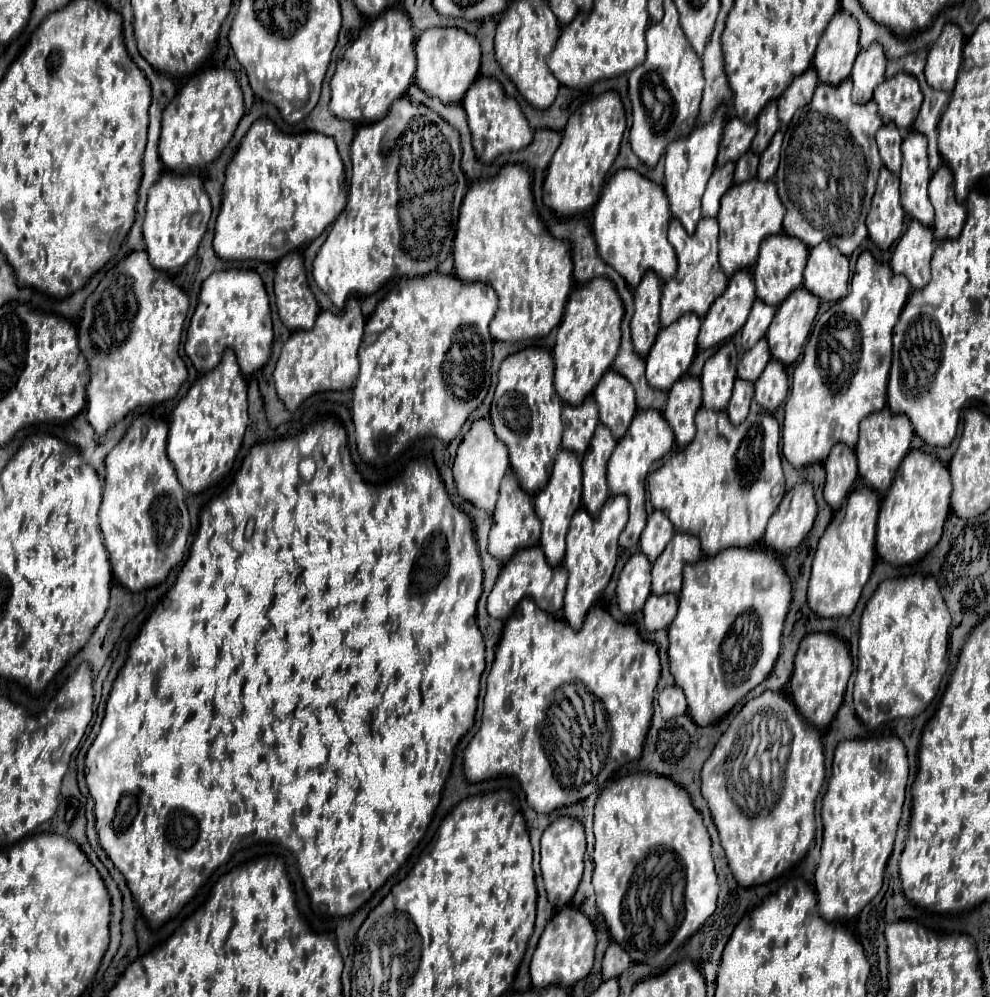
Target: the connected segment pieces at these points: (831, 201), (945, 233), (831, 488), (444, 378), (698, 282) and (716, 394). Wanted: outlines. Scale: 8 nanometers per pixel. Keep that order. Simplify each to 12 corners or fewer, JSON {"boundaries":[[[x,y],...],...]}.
{"boundaries":[[[817,85],[775,175],[785,233],[851,255],[881,169],[875,101]],[[949,167],[933,173],[935,239],[959,237],[967,211],[955,201]],[[837,443],[823,461],[825,501],[837,511],[857,479],[855,451]],[[401,279],[353,387],[365,463],[451,443],[487,395],[497,293]],[[673,219],[677,275],[661,289],[661,325],[705,317],[725,291],[717,265],[719,225],[693,235]],[[723,345],[703,367],[703,407],[727,409],[737,351]]]}

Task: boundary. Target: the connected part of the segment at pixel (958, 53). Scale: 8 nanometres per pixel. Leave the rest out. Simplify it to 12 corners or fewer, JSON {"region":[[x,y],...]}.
{"region":[[947,25],[933,43],[925,77],[933,89],[953,91],[965,37]]}

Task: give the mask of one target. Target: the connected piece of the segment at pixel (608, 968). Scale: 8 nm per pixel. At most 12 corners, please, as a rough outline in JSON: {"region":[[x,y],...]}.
{"region":[[617,943],[603,957],[603,979],[619,977],[631,963]]}

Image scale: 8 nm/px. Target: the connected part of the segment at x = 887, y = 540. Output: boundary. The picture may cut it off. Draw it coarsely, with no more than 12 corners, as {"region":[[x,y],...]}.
{"region":[[911,451],[883,497],[877,553],[923,559],[941,539],[951,479]]}

